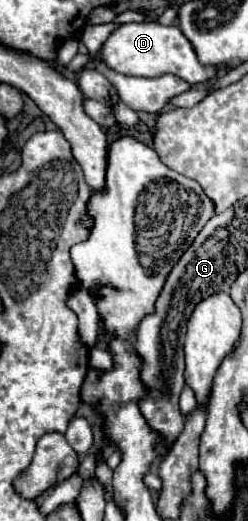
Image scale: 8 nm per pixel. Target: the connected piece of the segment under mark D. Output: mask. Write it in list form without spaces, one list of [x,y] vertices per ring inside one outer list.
[[[143,21],[143,23],[125,23],[119,29],[115,29],[107,41],[101,47],[101,61],[121,73],[121,75],[133,75],[133,77],[159,77],[163,73],[173,73],[187,83],[199,85],[217,75],[217,67],[203,67],[191,47],[191,43],[185,39],[181,29],[177,25],[159,25],[157,21]]]

